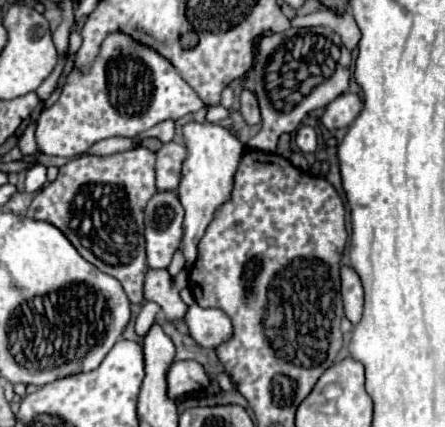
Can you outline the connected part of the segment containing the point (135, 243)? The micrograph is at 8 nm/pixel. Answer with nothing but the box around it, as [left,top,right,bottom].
[28,146,156,304]

